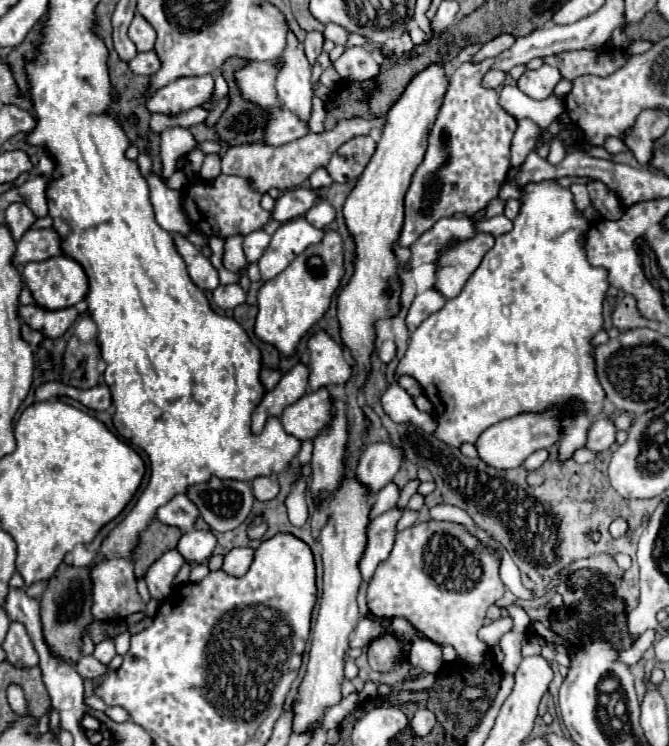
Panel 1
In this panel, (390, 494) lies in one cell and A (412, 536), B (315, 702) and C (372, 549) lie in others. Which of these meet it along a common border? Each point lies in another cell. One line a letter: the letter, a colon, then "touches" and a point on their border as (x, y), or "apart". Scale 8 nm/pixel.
A: apart
B: touches (368, 510)
C: touches (383, 512)

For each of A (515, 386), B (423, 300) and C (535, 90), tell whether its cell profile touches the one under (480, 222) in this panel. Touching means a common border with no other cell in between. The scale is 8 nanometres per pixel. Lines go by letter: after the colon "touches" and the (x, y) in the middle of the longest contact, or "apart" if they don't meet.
A: touches (507, 232)
B: apart
C: apart

